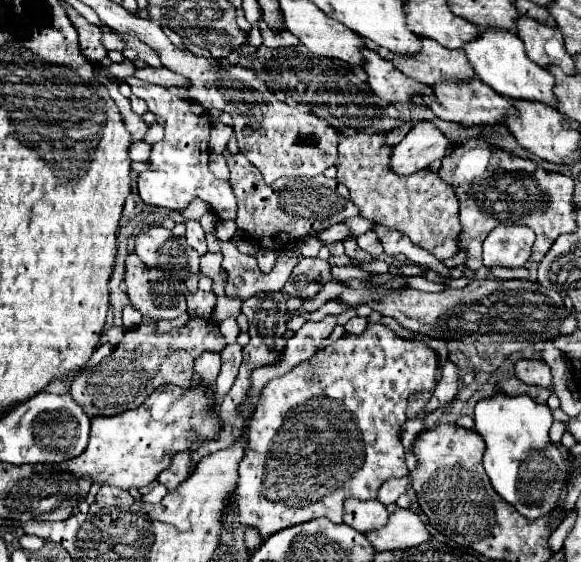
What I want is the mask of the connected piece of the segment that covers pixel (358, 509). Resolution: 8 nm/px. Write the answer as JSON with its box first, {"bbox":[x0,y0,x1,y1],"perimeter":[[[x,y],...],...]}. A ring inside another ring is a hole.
{"bbox":[343,500,389,534],"perimeter":[[[349,500],[345,502],[345,516],[343,522],[353,526],[355,530],[367,534],[373,530],[383,528],[389,522],[389,512],[385,508],[385,504],[381,504],[379,500]]]}

